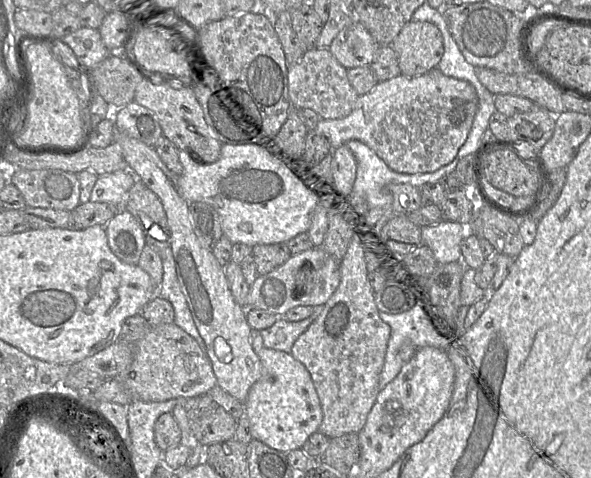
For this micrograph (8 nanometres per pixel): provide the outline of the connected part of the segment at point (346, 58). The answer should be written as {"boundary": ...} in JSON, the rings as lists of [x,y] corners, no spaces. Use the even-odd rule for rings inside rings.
{"boundary":[[[353,24],[338,33],[329,50],[342,66],[351,69],[369,66],[379,47],[361,24]]]}

